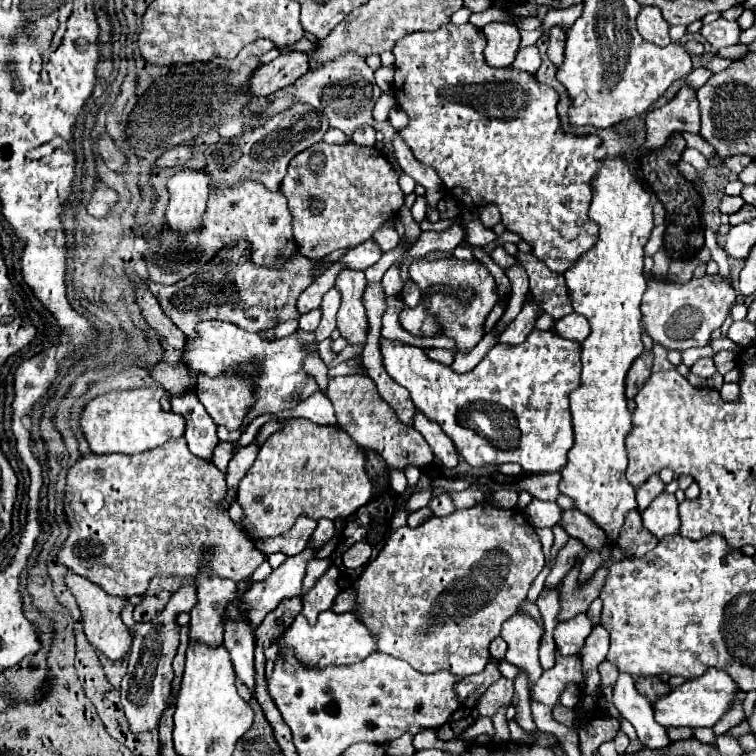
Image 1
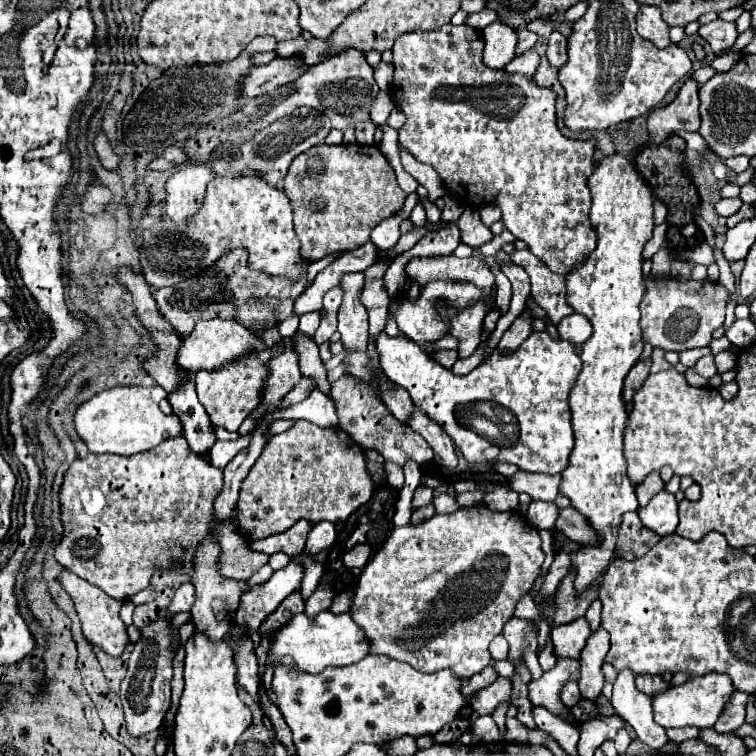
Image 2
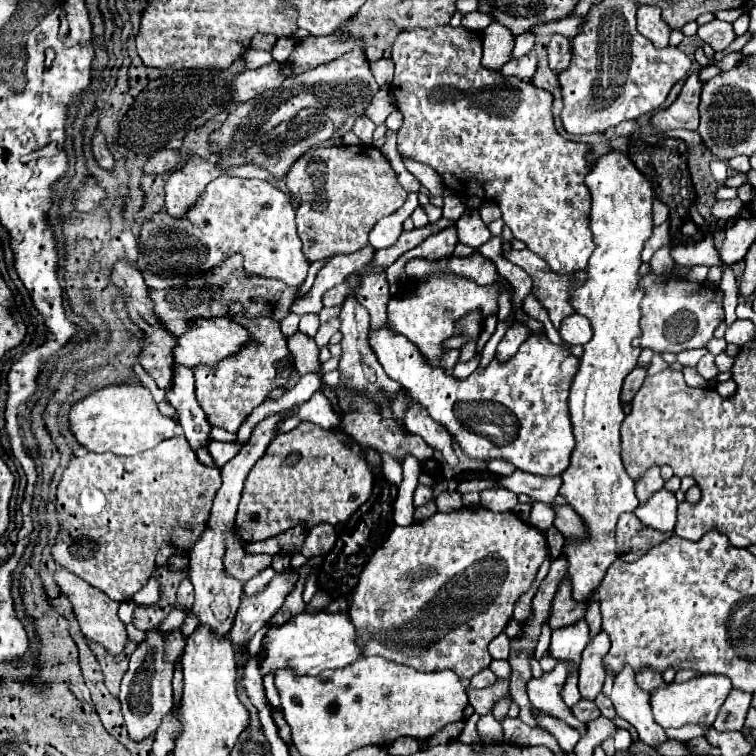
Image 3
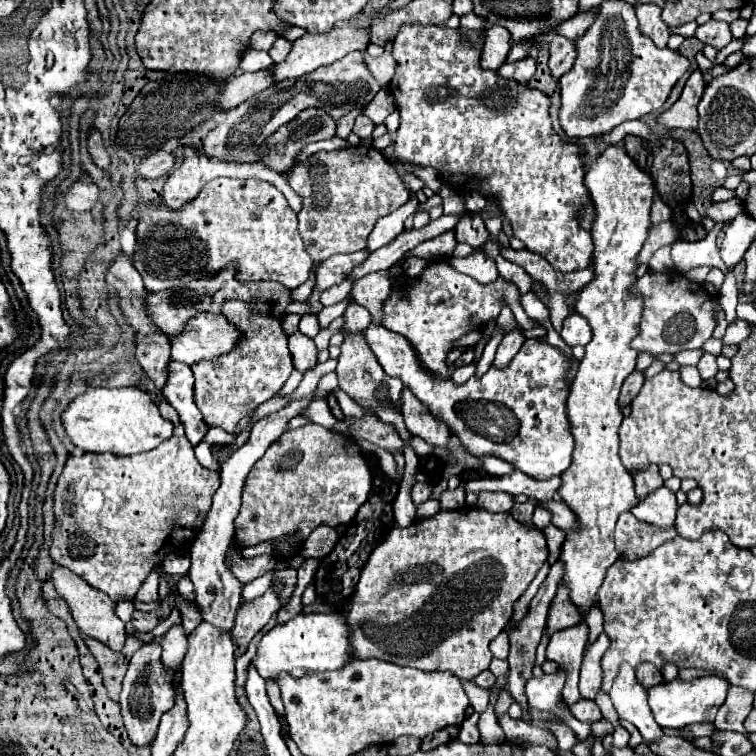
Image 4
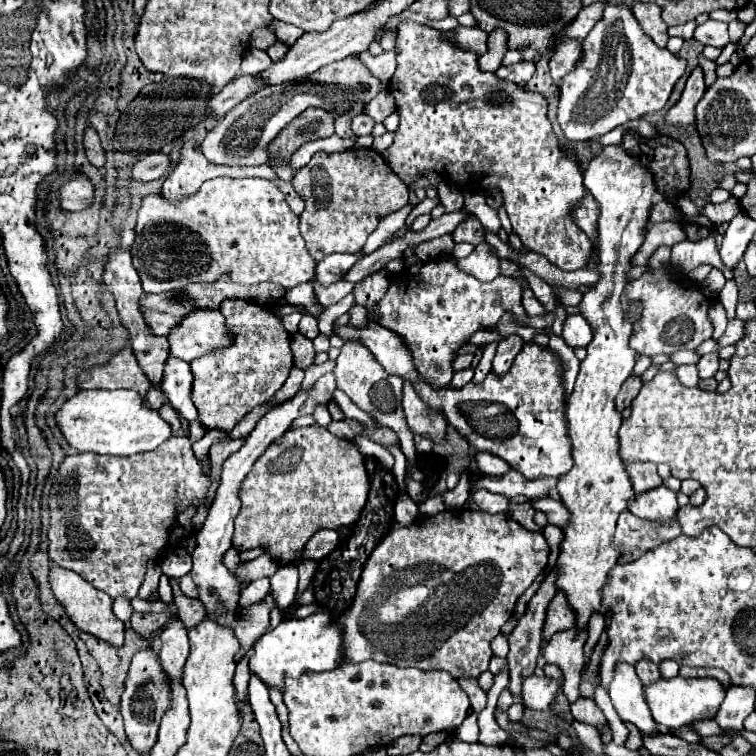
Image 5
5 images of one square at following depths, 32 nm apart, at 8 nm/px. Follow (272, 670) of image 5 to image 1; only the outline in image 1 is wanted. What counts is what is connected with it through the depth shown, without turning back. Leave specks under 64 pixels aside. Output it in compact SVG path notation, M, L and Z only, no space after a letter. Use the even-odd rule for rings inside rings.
M326 610L320 612L316 624L310 624L308 620L304 620L302 614L298 614L294 622L278 636L276 644L278 644L278 654L292 648L296 660L304 668L324 668L330 664L354 664L358 660L364 660L374 652L376 636L368 634L368 628L364 628L364 624L356 620L354 612L334 614L332 610Z

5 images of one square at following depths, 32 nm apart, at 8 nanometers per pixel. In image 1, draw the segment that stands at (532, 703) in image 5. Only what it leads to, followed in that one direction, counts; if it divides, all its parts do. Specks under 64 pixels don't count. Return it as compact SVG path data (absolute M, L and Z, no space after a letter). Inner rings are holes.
M556 654L554 668L546 670L538 682L532 684L532 700L556 708L560 706L560 692L570 684L582 682L582 662L578 656L560 656Z

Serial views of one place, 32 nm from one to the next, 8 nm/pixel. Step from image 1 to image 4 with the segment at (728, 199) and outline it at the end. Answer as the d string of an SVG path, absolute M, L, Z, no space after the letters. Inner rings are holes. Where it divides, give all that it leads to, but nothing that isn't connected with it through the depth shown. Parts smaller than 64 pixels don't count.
M730 198L726 202L718 202L718 204L712 204L708 208L708 218L714 220L714 222L730 222L734 216L738 216L742 212L742 200L738 198Z

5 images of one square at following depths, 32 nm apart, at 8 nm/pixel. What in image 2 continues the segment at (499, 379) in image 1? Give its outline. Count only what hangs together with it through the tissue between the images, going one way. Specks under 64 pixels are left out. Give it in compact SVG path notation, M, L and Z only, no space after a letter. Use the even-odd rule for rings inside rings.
M380 332L374 342L386 376L406 388L412 402L434 422L442 424L468 462L484 464L500 460L516 464L524 472L536 474L560 474L568 466L568 456L574 448L568 394L582 364L580 356L574 352L574 344L566 340L556 342L548 336L548 332L532 332L512 356L500 356L500 350L494 350L492 356L468 376L456 376L438 362L430 360L416 344L412 344L412 340L406 340L406 336L392 338L386 332Z

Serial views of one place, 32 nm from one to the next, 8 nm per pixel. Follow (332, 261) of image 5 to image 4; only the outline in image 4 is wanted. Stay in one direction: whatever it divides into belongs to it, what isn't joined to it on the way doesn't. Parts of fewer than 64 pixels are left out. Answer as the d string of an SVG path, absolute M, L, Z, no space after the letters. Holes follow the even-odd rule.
M360 250L360 252L352 252L352 254L334 254L334 256L326 258L324 262L320 262L320 266L316 268L316 286L312 292L312 306L316 310L322 310L322 304L318 302L320 292L324 288L340 284L340 280L344 280L348 276L348 272L352 272L352 268L356 264L362 264L366 258L368 258L368 250Z

